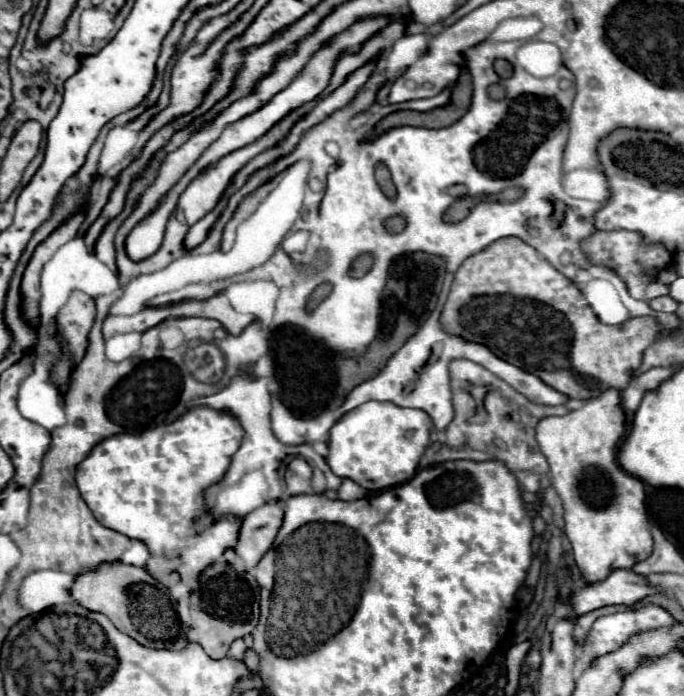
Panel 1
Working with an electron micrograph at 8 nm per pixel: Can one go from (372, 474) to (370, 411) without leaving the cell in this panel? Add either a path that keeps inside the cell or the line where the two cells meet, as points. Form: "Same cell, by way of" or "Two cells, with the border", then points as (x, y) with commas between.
Same cell, by way of (366, 464), (378, 447)

